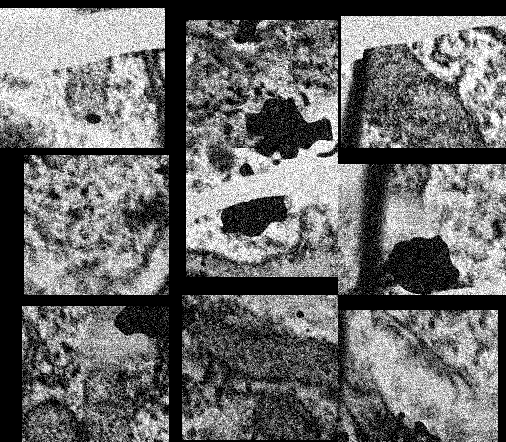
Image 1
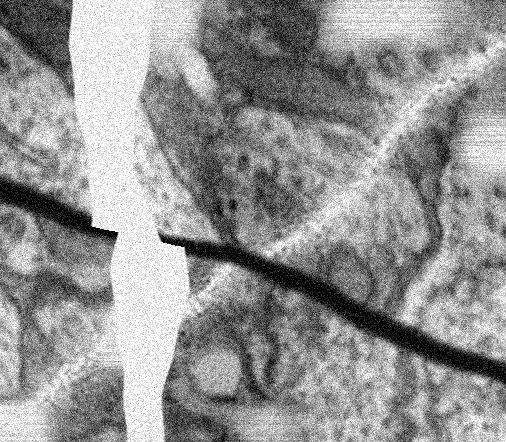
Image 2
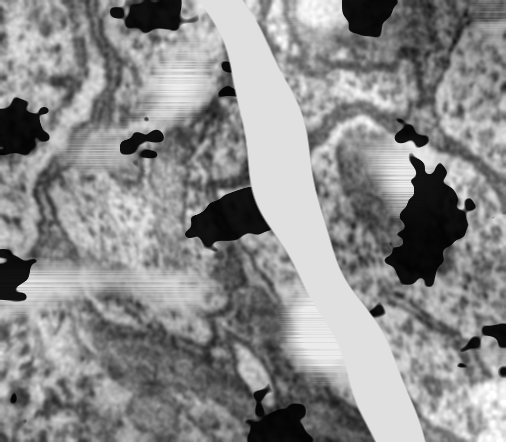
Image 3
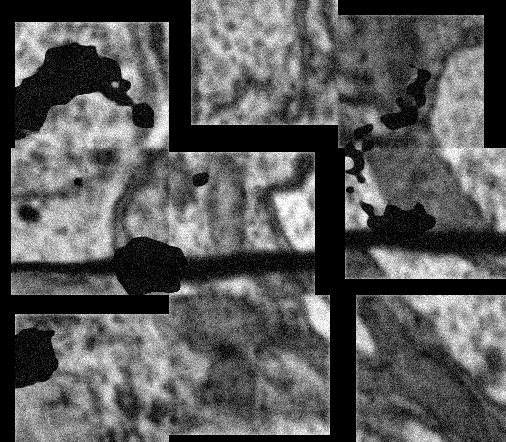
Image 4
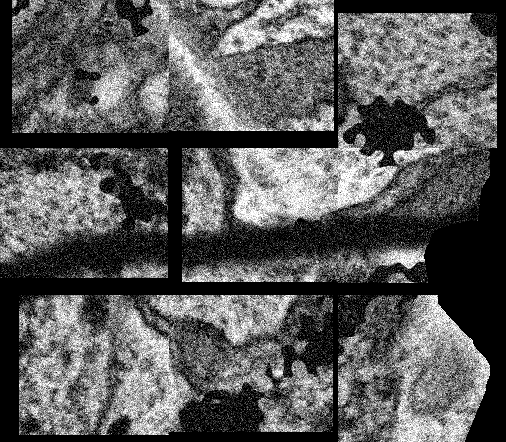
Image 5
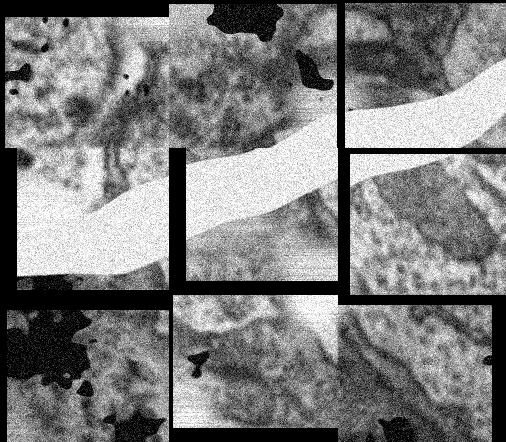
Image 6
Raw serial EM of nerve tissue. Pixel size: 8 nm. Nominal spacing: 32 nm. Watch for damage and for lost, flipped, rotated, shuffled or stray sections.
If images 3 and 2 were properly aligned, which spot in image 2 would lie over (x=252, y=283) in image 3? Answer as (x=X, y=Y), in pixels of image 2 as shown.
(x=193, y=172)

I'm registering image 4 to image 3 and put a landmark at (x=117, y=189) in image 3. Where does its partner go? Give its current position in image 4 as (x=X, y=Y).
(x=169, y=216)

